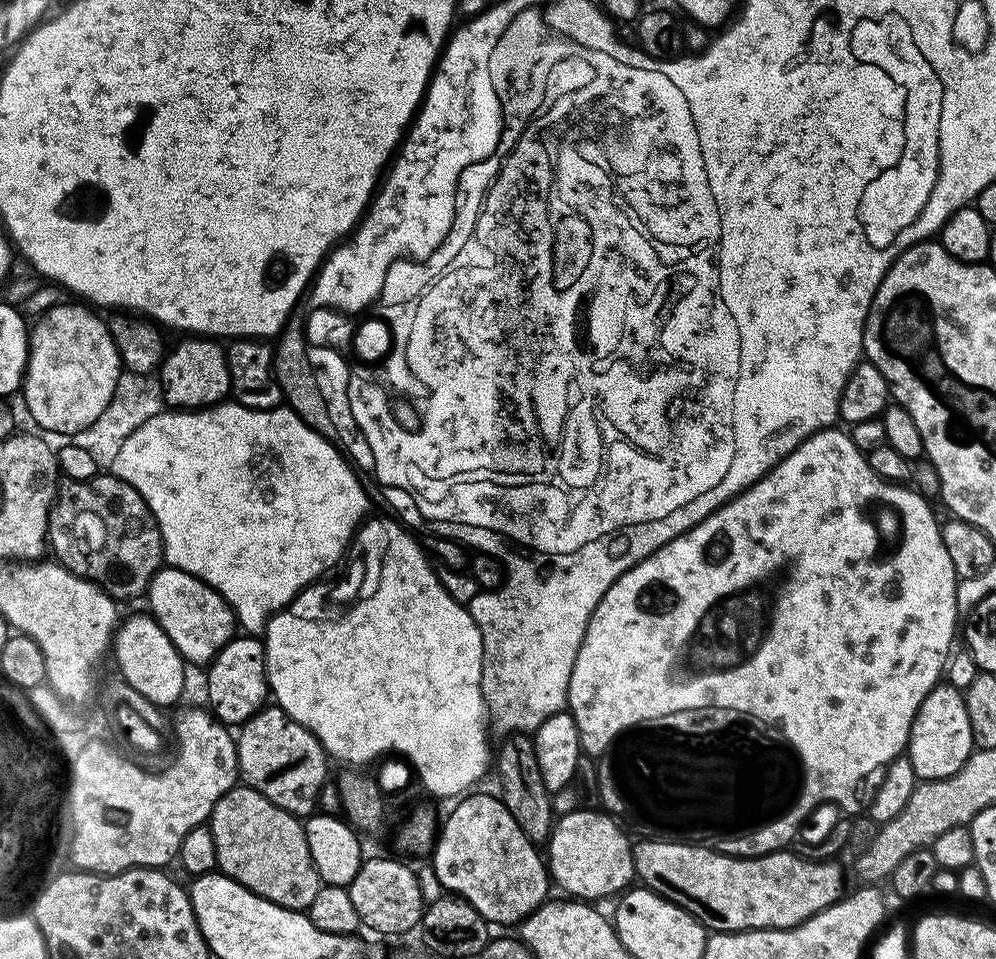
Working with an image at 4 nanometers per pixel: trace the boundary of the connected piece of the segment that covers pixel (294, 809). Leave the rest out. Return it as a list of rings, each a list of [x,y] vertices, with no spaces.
[[[265,706],[239,725],[235,741],[238,776],[247,787],[297,818],[307,818],[317,811],[320,791],[330,780],[330,757],[306,726],[294,722],[279,706]]]

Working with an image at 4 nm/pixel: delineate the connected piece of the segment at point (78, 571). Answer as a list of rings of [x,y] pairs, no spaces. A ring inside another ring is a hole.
[[[97,474],[91,480],[65,479],[59,485],[55,503],[49,510],[47,547],[56,551],[55,559],[68,572],[81,576],[83,580],[94,581],[117,602],[143,597],[154,574],[165,563],[164,539],[142,494],[111,474]]]

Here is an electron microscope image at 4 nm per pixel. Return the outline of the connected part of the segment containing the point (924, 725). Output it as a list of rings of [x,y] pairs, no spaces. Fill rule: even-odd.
[[[947,682],[937,683],[926,694],[908,735],[906,755],[914,766],[917,781],[941,780],[958,774],[973,751],[970,714],[966,714],[963,691]]]

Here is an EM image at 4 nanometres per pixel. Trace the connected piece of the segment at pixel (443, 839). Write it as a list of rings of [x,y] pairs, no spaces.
[[[476,790],[465,795],[457,803],[461,804],[449,814],[448,821],[445,824],[443,821],[436,837],[434,851],[430,856],[432,868],[436,871],[437,882],[444,887],[441,889],[470,902],[470,906],[474,906],[474,910],[478,910],[478,914],[482,914],[489,925],[512,924],[516,926],[549,899],[550,873],[541,849],[539,852],[536,849],[539,847],[526,835],[522,826],[514,822],[514,814],[506,810],[504,801],[499,795],[487,796],[486,793],[480,791]]]

